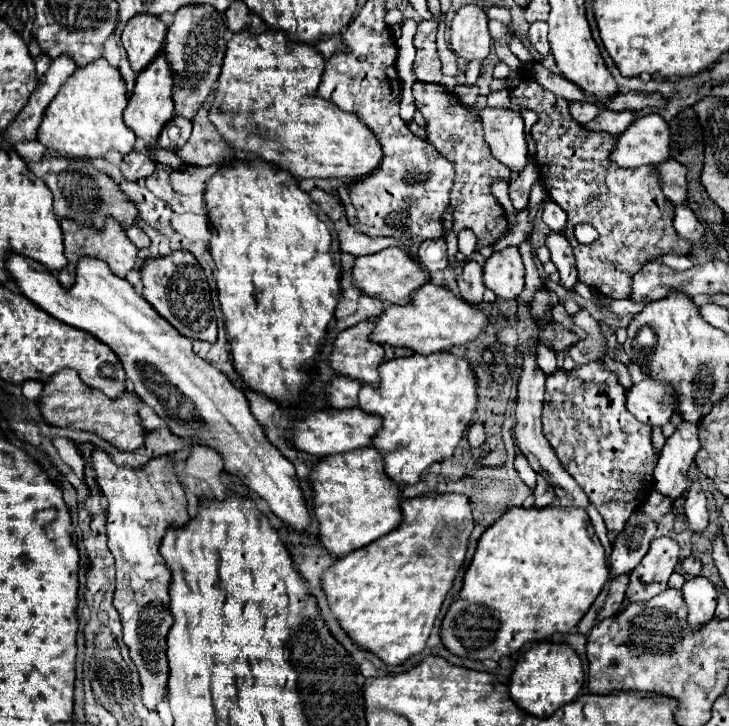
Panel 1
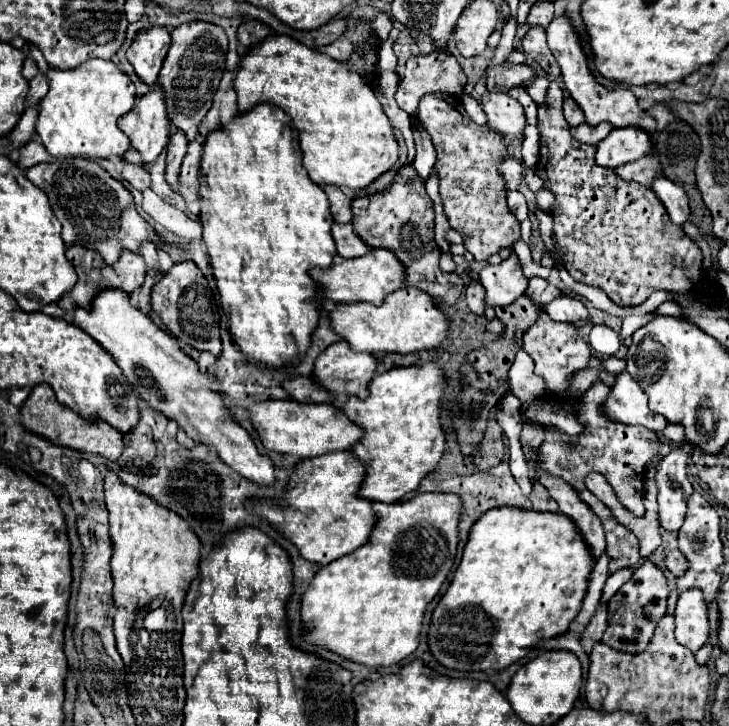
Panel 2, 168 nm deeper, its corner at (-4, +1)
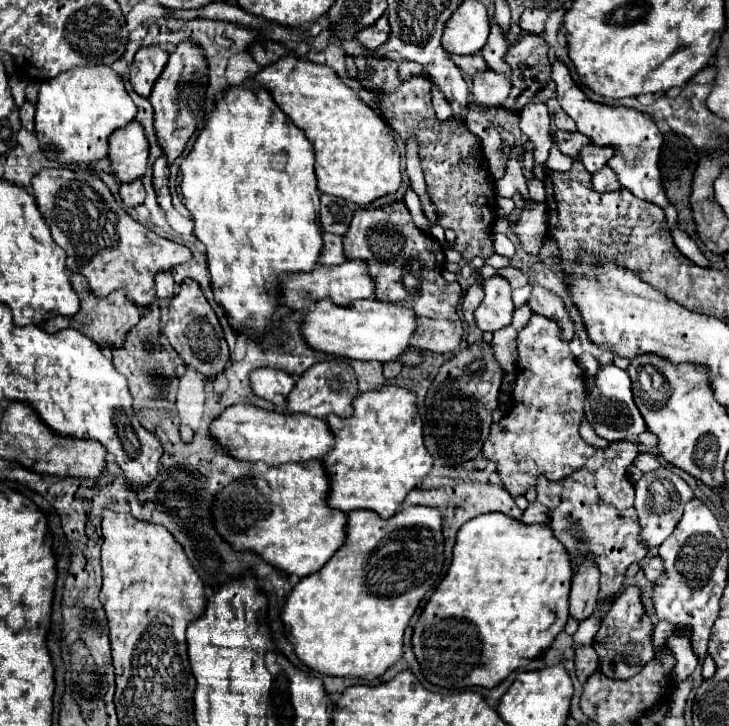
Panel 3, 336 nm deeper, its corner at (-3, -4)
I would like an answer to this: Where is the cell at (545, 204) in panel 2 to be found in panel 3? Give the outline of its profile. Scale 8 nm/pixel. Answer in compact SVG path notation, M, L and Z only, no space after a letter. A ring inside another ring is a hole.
M529 178L529 180L527 180L527 188L529 188L529 196L531 196L535 202L545 202L545 186L543 186L541 180Z

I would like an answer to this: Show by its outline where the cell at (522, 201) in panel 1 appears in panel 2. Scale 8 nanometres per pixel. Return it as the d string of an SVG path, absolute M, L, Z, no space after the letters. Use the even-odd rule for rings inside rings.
M508 191L507 204L510 211L516 215L516 218L520 222L529 217L529 208L527 201L524 195L519 191Z

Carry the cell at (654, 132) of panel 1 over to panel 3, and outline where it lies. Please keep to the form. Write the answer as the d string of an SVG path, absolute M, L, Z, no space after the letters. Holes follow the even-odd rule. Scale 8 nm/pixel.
M587 144L579 152L579 158L589 172L601 170L609 162L609 156L613 156L613 148L597 148L593 144Z

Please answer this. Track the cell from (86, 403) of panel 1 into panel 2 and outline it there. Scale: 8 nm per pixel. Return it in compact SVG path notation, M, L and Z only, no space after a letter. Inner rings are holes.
M46 383L32 387L30 397L20 407L20 413L22 413L22 423L28 431L42 435L56 445L74 447L74 449L82 449L82 451L88 451L88 453L98 453L98 455L104 455L110 461L116 461L122 455L122 451L126 449L124 435L118 433L114 427L110 427L110 423L102 423L102 419L96 419L96 421L82 419L70 407L58 403L52 387L46 385Z

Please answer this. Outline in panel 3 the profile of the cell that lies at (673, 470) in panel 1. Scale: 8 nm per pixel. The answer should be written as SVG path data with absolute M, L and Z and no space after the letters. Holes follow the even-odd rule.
M657 468L643 474L643 478L635 484L635 512L637 520L641 522L641 544L645 544L647 550L653 550L665 542L665 538L675 530L677 522L681 520L683 506L691 498L693 490L687 486L683 478L679 478L671 470Z

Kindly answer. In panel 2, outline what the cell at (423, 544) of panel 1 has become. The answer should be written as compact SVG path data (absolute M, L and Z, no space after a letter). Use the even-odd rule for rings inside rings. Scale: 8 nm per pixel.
M418 493L416 497L408 499L408 501L398 501L398 503L382 503L382 501L374 501L374 511L378 517L378 523L368 539L366 545L362 545L360 549L348 553L346 557L340 557L336 561L332 561L330 565L324 565L316 577L312 579L310 587L306 589L306 593L302 595L302 621L304 627L308 629L308 641L314 641L322 647L328 647L330 651L336 651L338 655L352 659L356 663L368 665L368 667L390 667L400 663L402 659L406 659L408 655L412 655L418 645L420 645L420 631L422 631L422 621L424 621L424 611L428 607L428 603L438 595L440 587L444 585L454 559L456 559L456 551L458 551L458 523L462 517L462 499L458 499L454 493Z

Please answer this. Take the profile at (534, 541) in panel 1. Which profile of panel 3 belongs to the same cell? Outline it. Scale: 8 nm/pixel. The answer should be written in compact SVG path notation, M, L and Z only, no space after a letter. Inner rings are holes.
M481 514L457 532L451 566L445 578L439 582L431 598L423 608L423 616L413 628L413 654L421 666L423 676L441 688L459 690L469 686L495 688L513 670L519 668L519 660L533 660L543 654L555 636L569 620L569 588L571 588L571 562L569 554L555 540L549 526L523 524L503 514Z

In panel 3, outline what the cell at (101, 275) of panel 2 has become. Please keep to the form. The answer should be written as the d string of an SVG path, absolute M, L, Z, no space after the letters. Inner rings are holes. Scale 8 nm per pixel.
M71 274L71 284L73 284L73 290L77 292L79 300L81 300L81 310L77 316L73 318L65 318L65 316L55 316L53 318L53 324L51 326L51 320L47 320L45 324L45 332L49 334L55 334L63 328L73 328L73 330L79 330L81 334L89 336L91 340L95 340L99 346L109 346L109 348L121 348L123 346L123 340L125 340L125 332L129 332L129 328L133 328L137 322L139 322L139 310L133 302L127 302L123 298L123 290L107 296L107 298L95 298L91 292L89 292L89 286L87 286L87 280L83 280L81 274Z

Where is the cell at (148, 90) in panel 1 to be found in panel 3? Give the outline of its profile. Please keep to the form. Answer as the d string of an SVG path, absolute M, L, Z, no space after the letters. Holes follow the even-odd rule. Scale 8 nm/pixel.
M131 122L125 128L113 132L113 136L109 136L107 158L111 162L111 174L123 184L133 182L145 174L147 154L149 146L143 128L137 122Z

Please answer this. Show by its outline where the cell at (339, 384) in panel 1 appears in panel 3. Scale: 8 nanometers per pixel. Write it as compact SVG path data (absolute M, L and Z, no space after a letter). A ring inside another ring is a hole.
M257 368L257 370L253 370L249 382L251 382L253 394L273 402L275 410L279 410L279 412L285 410L285 398L295 386L293 378L287 372L275 370L275 368Z

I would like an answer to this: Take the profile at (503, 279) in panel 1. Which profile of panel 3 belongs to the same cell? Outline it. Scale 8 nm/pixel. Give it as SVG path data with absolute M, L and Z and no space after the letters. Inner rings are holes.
M493 276L485 280L485 298L475 310L475 322L481 332L497 332L499 328L511 324L513 302L511 286L507 280Z

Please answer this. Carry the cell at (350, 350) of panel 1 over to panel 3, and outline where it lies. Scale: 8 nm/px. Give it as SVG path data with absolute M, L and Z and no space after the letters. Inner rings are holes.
M325 360L313 364L305 374L299 376L293 392L289 392L287 412L301 412L315 418L325 418L327 414L349 418L353 414L351 402L355 396L357 396L357 378L353 368L345 360Z

